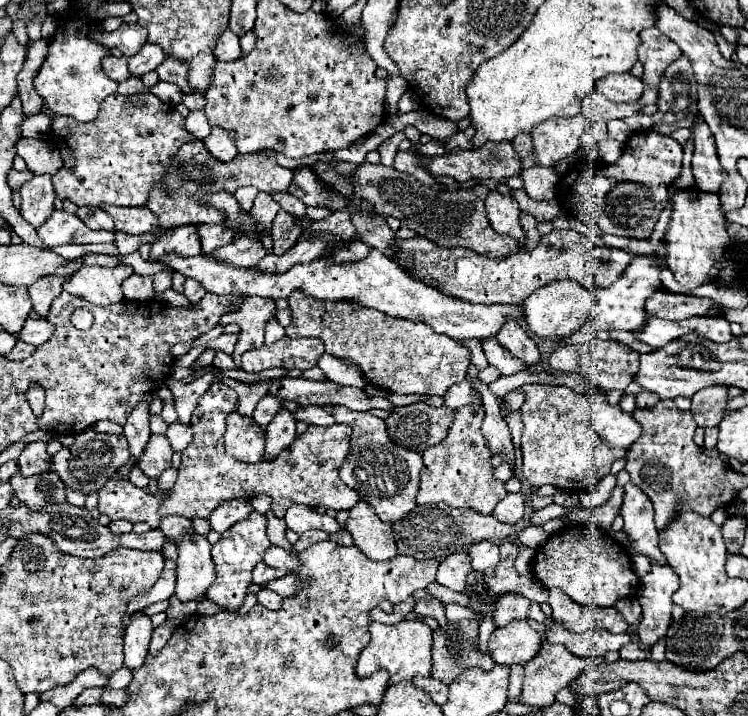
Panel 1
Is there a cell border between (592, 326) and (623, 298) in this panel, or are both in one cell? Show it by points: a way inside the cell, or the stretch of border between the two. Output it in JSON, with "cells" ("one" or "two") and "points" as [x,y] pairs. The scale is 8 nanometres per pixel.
{"cells":"one","points":[[599,319],[603,303]]}

